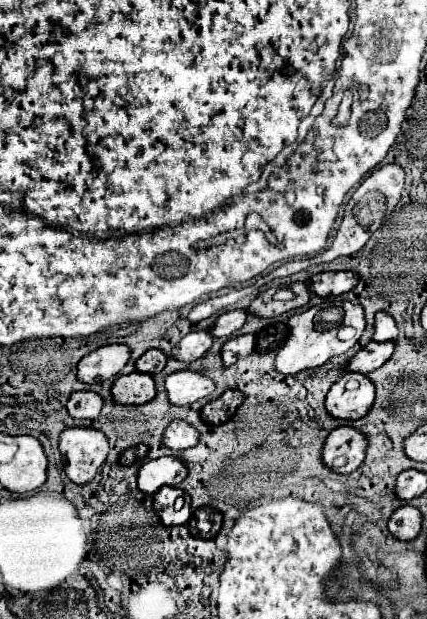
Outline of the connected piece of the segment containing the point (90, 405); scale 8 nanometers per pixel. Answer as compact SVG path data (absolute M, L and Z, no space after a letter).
M75 391L67 403L67 411L77 419L97 419L103 407L103 397L95 391Z

